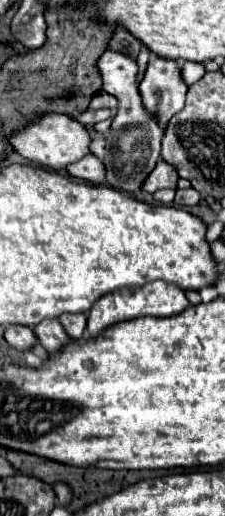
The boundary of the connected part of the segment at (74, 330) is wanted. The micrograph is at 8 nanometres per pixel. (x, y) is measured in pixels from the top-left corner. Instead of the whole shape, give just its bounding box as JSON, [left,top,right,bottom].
[60,313,86,339]

